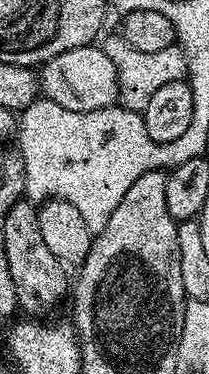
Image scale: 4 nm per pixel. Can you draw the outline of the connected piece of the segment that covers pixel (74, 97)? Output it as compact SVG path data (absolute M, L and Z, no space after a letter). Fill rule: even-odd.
M86 44L65 50L65 54L57 54L42 64L41 92L46 99L57 102L57 106L65 110L88 112L110 108L119 99L117 70L113 70L113 62L109 62L109 56L102 47Z

